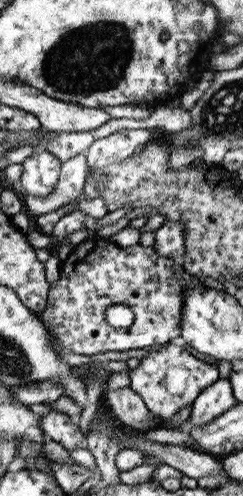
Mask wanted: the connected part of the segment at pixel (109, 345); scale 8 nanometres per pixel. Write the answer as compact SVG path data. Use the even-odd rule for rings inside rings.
M92 234L61 263L59 278L51 284L46 307L39 316L50 324L50 333L66 352L96 355L154 344L159 347L181 335L185 291L201 285L198 278L179 270L174 259L158 256L154 247L137 244L122 248L108 238ZM113 305L130 307L134 312L132 325L115 328L107 322L105 313Z

